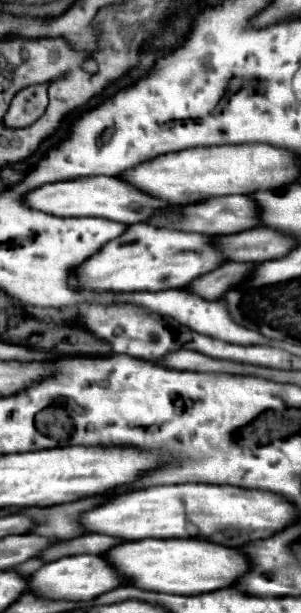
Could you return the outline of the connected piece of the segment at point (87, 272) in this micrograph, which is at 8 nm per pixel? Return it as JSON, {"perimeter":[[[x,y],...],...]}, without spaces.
{"perimeter":[[[135,223],[125,229],[123,235],[109,241],[105,247],[101,247],[93,257],[83,261],[79,269],[71,273],[71,289],[87,289],[87,291],[161,291],[161,289],[183,289],[199,275],[213,271],[215,267],[223,265],[223,259],[219,251],[213,247],[213,237],[199,235],[199,233],[183,233],[173,229],[157,229],[145,223]]]}

